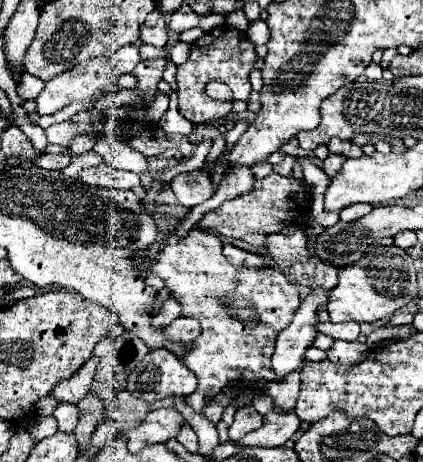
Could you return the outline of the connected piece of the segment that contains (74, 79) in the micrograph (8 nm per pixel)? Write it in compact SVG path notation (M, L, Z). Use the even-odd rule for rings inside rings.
M125 45L125 47L119 47L117 51L107 51L107 53L95 57L91 61L75 65L71 71L57 75L55 79L45 83L45 89L37 97L37 113L39 115L53 115L59 109L67 107L71 101L81 101L81 99L89 99L89 97L95 97L99 93L105 93L113 87L113 83L121 75L131 73L137 63L139 63L139 49L135 45Z

